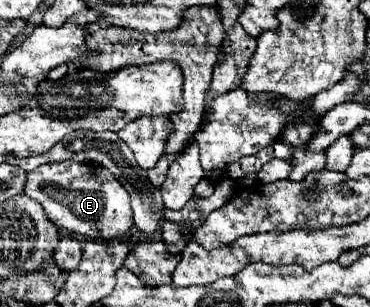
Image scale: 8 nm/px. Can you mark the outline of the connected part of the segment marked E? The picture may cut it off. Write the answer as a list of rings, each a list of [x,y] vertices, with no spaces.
[[[76,161],[40,165],[28,173],[24,193],[44,207],[46,217],[58,229],[66,229],[94,241],[118,239],[132,229],[130,195],[118,179],[100,165]]]

